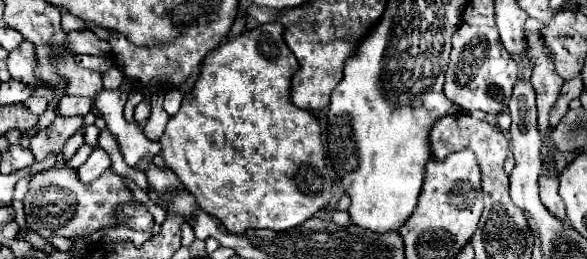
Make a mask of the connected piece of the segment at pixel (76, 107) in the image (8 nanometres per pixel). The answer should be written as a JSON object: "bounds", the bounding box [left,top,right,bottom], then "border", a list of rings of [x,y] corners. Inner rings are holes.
{"bounds":[58,97,92,117],"border":[[[62,97],[58,103],[58,113],[64,117],[86,115],[92,107],[92,99],[88,97]]]}

